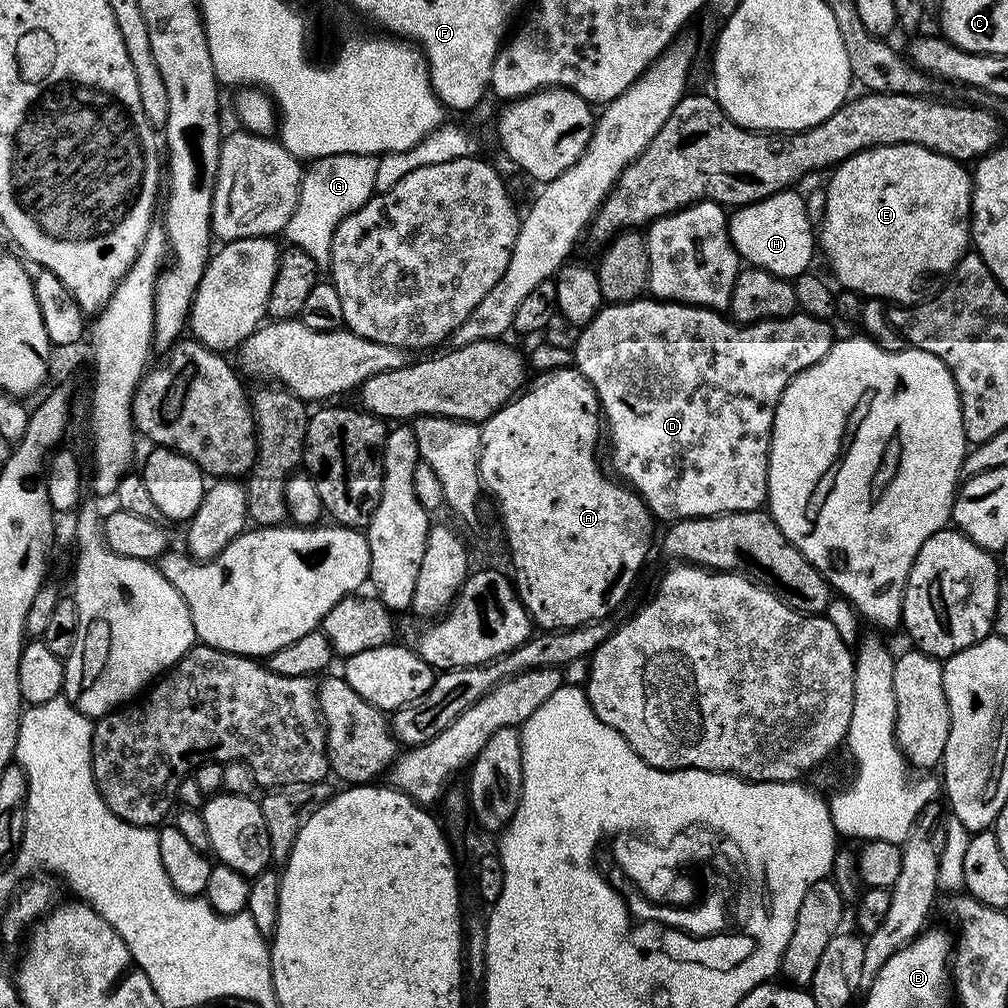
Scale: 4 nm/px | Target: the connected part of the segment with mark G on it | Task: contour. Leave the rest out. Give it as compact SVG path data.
M328 155L313 161L301 177L298 206L284 231L288 242L305 250L318 266L327 265L332 253L334 230L344 217L358 211L375 193L378 164L377 157L368 155Z

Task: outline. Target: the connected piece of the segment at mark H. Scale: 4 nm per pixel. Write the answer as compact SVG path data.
M785 190L755 204L737 207L728 217L728 233L745 265L785 278L798 277L813 267L814 220L812 224L808 208L796 190Z

